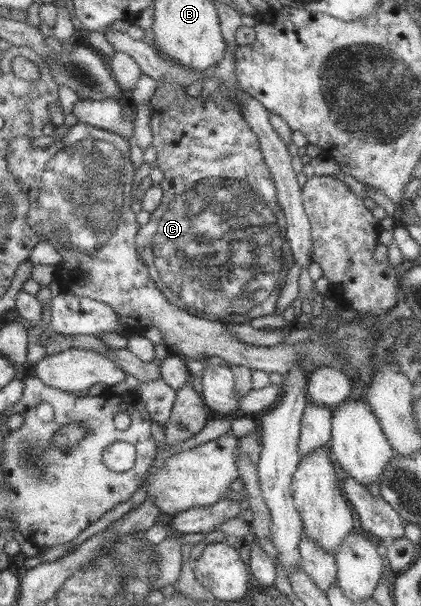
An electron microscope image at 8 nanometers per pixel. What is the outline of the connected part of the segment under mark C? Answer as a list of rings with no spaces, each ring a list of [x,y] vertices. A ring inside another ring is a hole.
[[[158,81],[153,95],[149,98],[150,111],[148,126],[152,136],[148,146],[148,156],[151,162],[162,171],[162,180],[159,187],[162,189],[162,202],[149,213],[149,220],[144,227],[140,227],[136,236],[136,248],[138,257],[148,268],[149,278],[164,294],[165,299],[175,308],[185,309],[189,314],[195,314],[198,318],[209,321],[219,321],[222,324],[248,323],[256,317],[268,316],[275,312],[278,299],[282,293],[282,286],[289,276],[292,256],[288,239],[285,236],[285,214],[277,203],[276,185],[265,163],[256,134],[252,131],[243,117],[238,103],[233,101],[233,94],[222,87],[216,87],[209,91],[209,96],[190,97],[186,95],[185,87],[178,83],[165,83]]]

